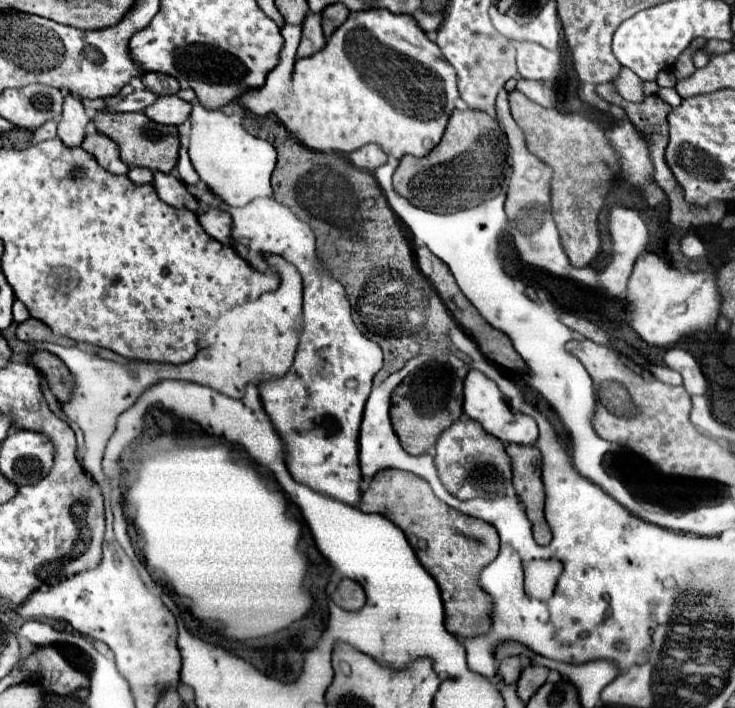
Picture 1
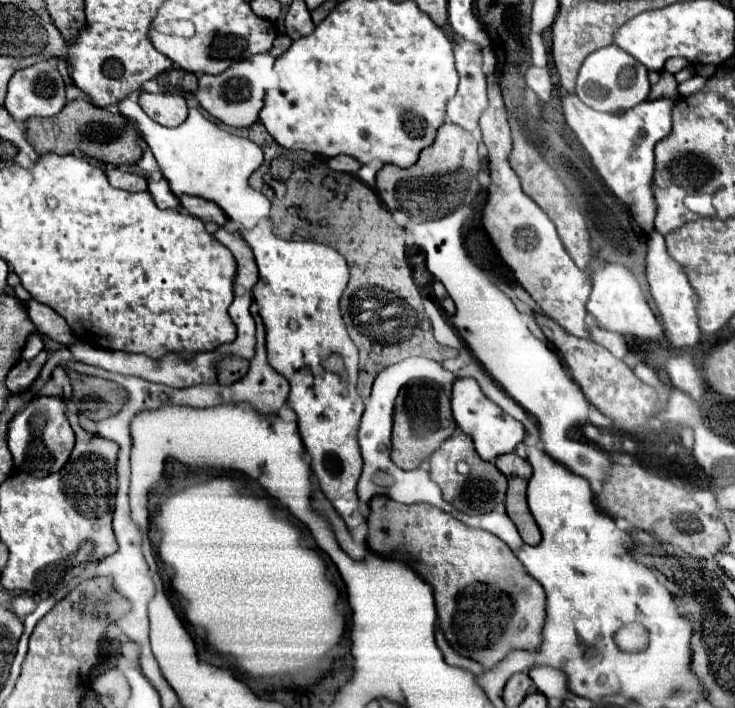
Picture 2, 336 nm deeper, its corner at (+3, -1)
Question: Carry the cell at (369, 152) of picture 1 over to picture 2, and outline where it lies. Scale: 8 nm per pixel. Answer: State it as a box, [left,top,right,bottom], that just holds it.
[328,156,362,174]

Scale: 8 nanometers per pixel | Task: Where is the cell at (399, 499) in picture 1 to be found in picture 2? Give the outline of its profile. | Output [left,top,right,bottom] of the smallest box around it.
[366,496,546,668]

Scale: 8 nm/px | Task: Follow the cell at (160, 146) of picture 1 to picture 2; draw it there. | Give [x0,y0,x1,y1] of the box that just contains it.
[26,98,142,166]

